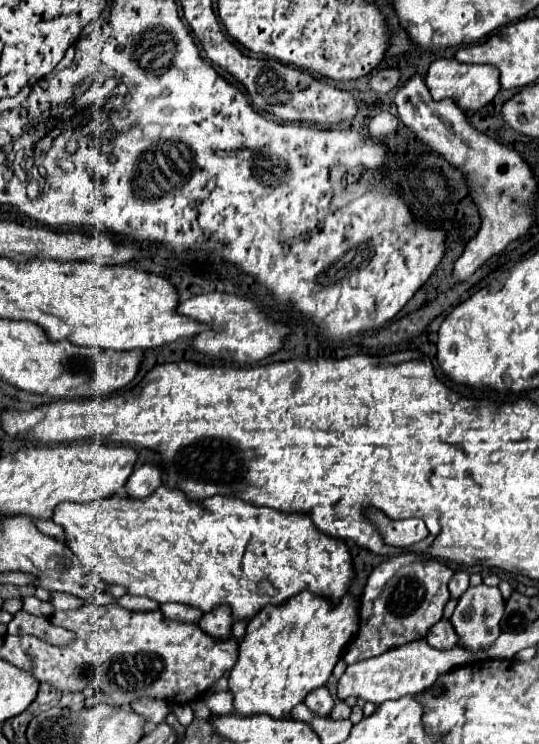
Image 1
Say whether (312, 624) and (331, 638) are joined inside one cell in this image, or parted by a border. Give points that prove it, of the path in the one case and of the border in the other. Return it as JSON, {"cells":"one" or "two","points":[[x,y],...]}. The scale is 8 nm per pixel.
{"cells":"one","points":[[320,632]]}

